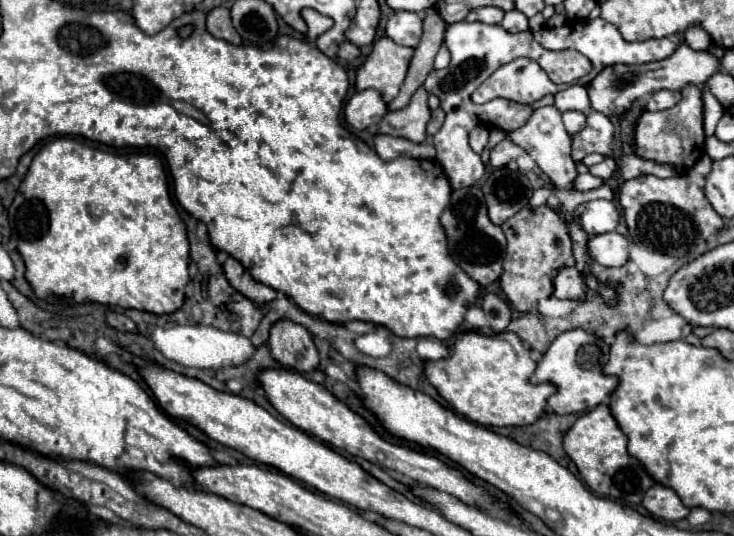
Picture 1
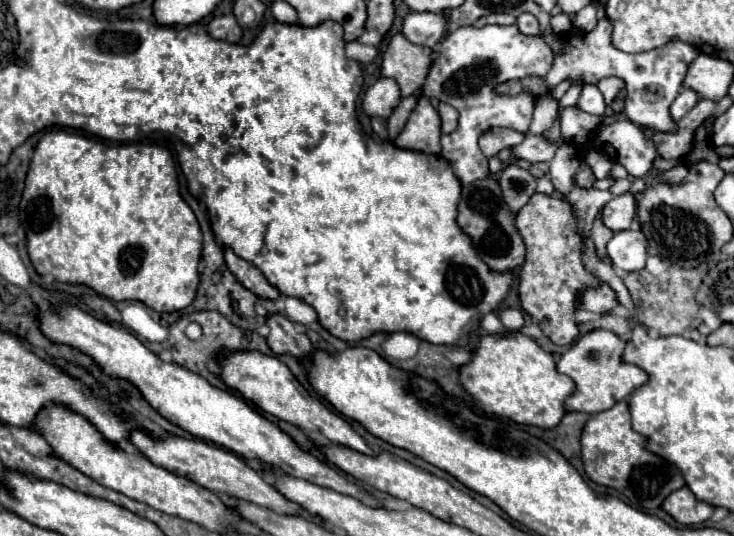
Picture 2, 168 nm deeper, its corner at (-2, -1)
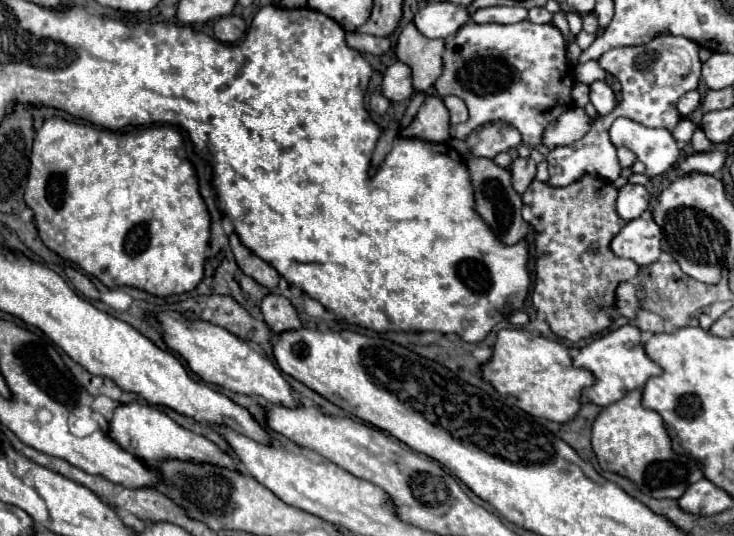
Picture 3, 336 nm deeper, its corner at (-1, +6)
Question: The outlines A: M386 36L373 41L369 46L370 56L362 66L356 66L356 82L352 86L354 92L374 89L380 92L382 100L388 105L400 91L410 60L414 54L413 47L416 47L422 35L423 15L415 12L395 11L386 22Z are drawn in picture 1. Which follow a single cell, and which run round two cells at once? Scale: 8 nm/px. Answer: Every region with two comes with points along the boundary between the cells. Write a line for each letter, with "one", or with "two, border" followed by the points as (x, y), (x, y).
A: two, border (385, 36), (400, 45), (412, 47)

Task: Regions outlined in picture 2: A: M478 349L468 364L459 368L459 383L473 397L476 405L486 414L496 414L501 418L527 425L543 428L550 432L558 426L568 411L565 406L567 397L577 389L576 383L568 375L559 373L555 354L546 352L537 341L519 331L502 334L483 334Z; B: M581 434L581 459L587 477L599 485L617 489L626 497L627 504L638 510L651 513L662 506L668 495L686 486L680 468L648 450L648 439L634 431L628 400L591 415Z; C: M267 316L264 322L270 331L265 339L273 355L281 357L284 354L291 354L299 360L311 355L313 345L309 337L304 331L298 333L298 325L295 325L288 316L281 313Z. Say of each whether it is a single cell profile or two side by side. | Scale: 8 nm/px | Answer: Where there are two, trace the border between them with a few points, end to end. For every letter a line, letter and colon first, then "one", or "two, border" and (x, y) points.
A: one
B: one
C: one

